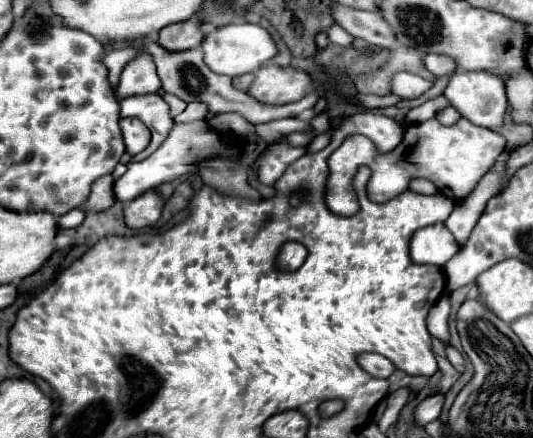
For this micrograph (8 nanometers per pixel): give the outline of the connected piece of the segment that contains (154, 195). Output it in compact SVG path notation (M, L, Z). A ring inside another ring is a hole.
M154 190L144 192L124 208L124 222L132 230L154 226L162 214L162 206L164 206L164 200L158 192Z

